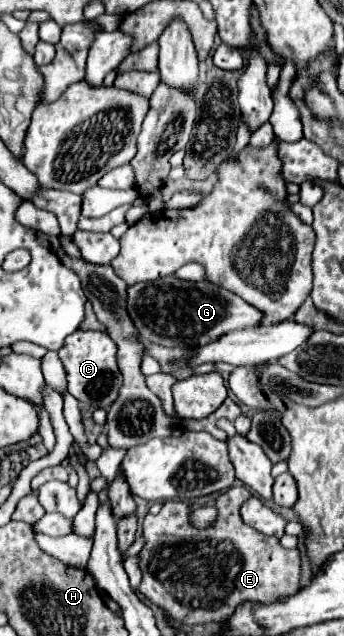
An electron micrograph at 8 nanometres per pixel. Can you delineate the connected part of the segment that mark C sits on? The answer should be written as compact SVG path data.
M77 330L71 336L67 336L63 348L59 350L59 358L63 360L63 366L67 370L69 394L73 394L85 406L107 410L111 406L111 402L117 398L119 386L123 382L121 372L117 368L115 354L117 354L117 346L109 338L107 332Z

